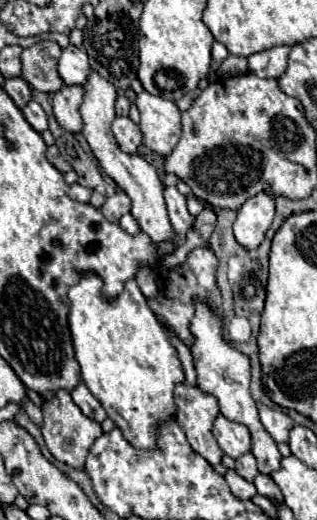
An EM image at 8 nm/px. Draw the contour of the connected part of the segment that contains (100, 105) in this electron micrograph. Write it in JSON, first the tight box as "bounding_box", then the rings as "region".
{"bounding_box":[81,73,175,241],"region":[[[91,73],[87,77],[85,89],[87,89],[87,95],[85,95],[85,101],[81,105],[81,115],[83,115],[83,123],[85,123],[83,135],[85,135],[91,151],[99,159],[105,173],[131,197],[131,201],[133,201],[131,215],[139,223],[141,231],[147,233],[153,241],[171,241],[175,235],[173,235],[173,229],[169,225],[167,209],[165,209],[165,201],[163,201],[163,189],[165,187],[163,187],[155,167],[149,165],[139,155],[123,153],[119,149],[113,133],[111,133],[111,121],[115,119],[115,99],[117,99],[115,85],[107,79],[103,79],[99,73]]]}

